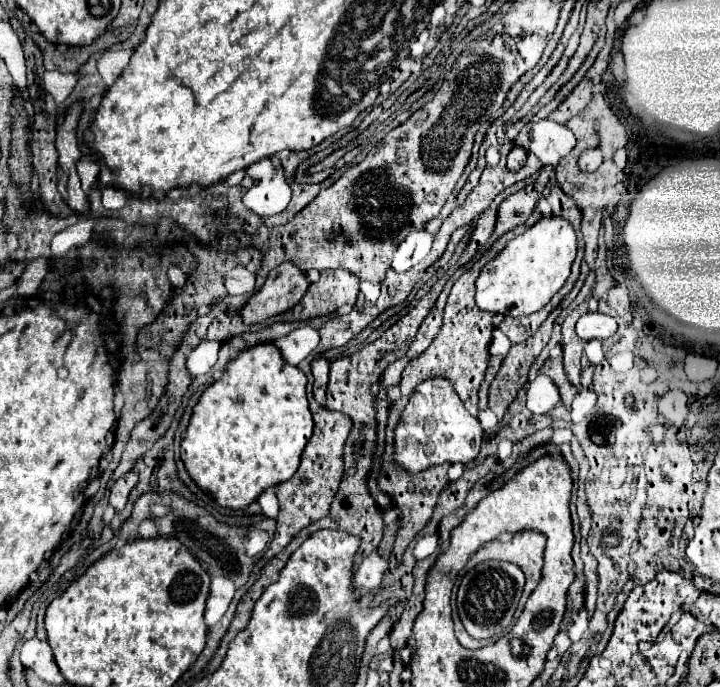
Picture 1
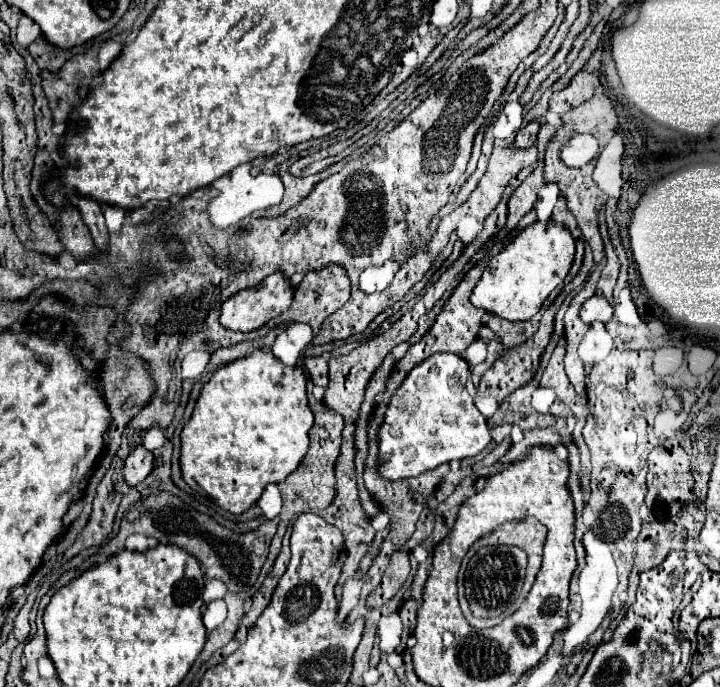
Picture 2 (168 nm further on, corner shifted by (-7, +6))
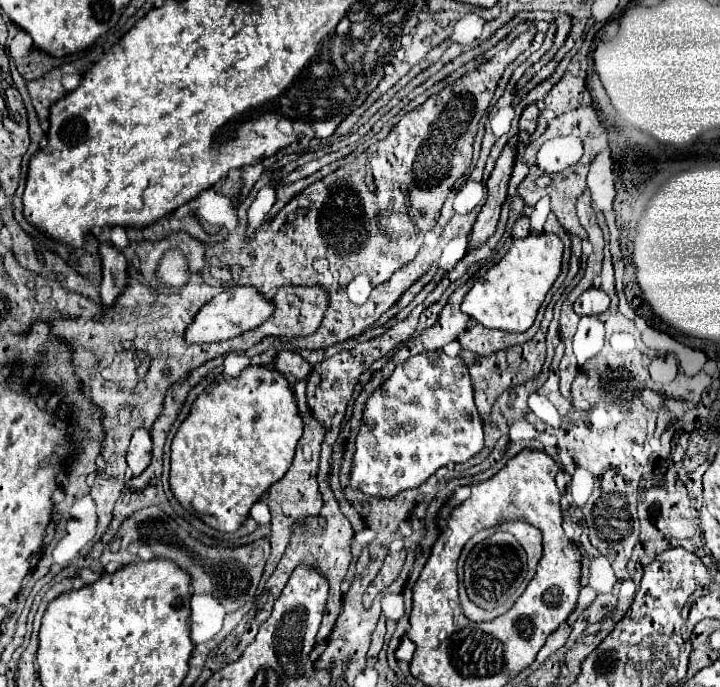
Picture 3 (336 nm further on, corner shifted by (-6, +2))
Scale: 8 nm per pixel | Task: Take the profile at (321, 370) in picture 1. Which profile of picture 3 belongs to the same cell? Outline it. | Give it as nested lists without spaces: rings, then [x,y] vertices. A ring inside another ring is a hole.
[[[278,352],[274,356],[274,370],[284,374],[286,378],[296,378],[296,380],[306,380],[312,366],[296,352]]]

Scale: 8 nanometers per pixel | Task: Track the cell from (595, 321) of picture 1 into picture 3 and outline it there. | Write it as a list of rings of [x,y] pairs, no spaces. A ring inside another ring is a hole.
[[[588,288],[582,296],[576,298],[574,302],[574,310],[578,316],[598,316],[600,312],[604,312],[610,304],[610,298],[604,290],[600,288]]]

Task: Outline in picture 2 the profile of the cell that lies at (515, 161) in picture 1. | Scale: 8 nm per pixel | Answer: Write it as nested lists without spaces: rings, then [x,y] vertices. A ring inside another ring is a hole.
[[[529,122],[525,128],[521,128],[521,130],[517,132],[515,146],[521,148],[521,150],[527,150],[527,148],[535,146],[537,134],[539,134],[539,124],[537,124],[537,122]]]

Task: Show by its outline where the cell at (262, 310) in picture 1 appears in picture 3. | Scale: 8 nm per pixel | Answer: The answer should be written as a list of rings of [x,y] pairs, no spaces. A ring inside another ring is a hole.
[[[234,286],[224,290],[222,294],[214,296],[210,302],[206,302],[200,312],[194,316],[192,324],[186,328],[184,332],[184,340],[188,340],[188,344],[210,344],[210,342],[224,342],[230,340],[246,330],[256,328],[258,324],[262,324],[264,320],[268,320],[268,316],[272,314],[272,302],[266,300],[256,288],[252,286]]]

